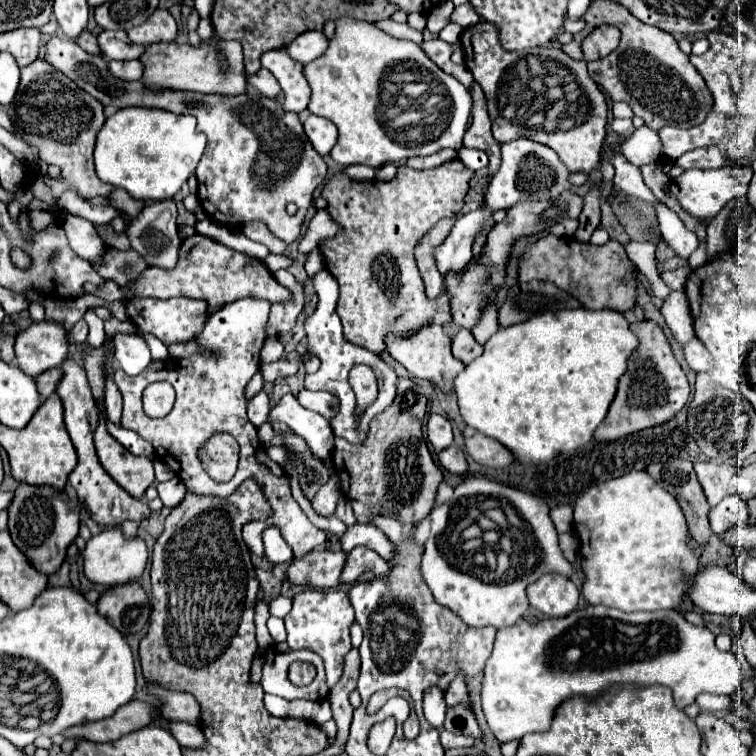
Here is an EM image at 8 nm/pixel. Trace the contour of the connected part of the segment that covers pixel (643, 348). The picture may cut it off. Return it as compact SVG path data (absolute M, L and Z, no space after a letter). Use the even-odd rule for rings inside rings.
M642 321L642 323L632 323L630 329L640 339L640 347L628 361L630 363L628 375L620 379L618 393L610 405L606 419L594 431L596 441L618 441L642 429L668 423L688 403L688 395L690 395L688 379L680 363L676 361L670 341L664 335L662 327L656 321Z

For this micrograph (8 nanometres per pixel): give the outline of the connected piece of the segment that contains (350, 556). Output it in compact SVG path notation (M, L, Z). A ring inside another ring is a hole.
M356 547L346 553L346 563L344 563L344 571L342 571L344 575L340 575L340 583L354 583L366 571L372 571L376 577L384 579L384 575L388 575L390 567L388 567L388 563L384 563L384 559L380 559L368 547Z

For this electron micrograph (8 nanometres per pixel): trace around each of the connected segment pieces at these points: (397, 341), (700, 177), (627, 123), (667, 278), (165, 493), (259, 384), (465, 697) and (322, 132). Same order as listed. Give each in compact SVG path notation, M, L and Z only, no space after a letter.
M430 323L428 327L424 327L424 331L416 331L416 335L408 335L408 337L388 335L386 349L392 355L392 359L396 359L412 377L434 383L444 395L450 395L454 391L454 377L466 367L452 355L450 337L446 337L442 327L436 323Z
M732 165L732 167L722 167L722 169L708 169L708 171L688 169L680 179L676 179L676 183L670 185L670 189L686 211L690 211L692 215L696 215L700 219L710 221L712 217L716 217L724 209L724 205L728 201L732 201L734 197L746 195L750 179L752 179L752 169L742 167L742 165Z
M612 119L610 127L612 127L612 131L622 133L622 135L626 135L626 137L630 137L630 135L634 133L634 125L632 125L630 119Z
M682 267L682 269L676 269L676 271L664 271L664 273L660 273L660 275L662 275L664 283L666 283L670 289L682 291L684 285L686 285L686 281L688 281L688 275L690 275L690 273L692 273L690 267Z
M174 477L174 479L166 481L166 483L156 485L156 489L158 489L158 497L162 499L162 503L164 503L166 507L174 507L174 505L180 503L180 501L184 499L184 495L186 495L186 487L184 487L184 483L182 483L178 477Z
M260 371L250 379L250 383L246 385L246 389L244 389L244 397L246 397L246 401L250 401L252 397L256 397L260 391L264 389L264 379L262 379L262 375L260 375Z
M456 675L456 679L448 685L448 689L444 691L446 695L446 703L450 707L456 707L456 705L468 705L472 707L472 697L470 697L470 689L468 689L468 683L462 675Z
M310 115L304 123L304 131L306 131L312 147L316 149L316 153L320 153L322 157L328 155L332 151L332 147L336 145L338 131L336 131L336 125L328 119L320 119L316 115Z

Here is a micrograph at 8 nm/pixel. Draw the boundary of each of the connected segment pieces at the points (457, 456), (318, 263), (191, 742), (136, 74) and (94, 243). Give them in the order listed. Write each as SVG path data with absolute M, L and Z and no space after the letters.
M450 445L446 449L442 449L438 453L438 459L440 459L440 465L450 471L450 473L456 473L456 475L462 475L466 473L468 469L468 461L466 461L466 455L462 449L458 449L456 445Z
M314 249L314 251L308 253L306 263L304 263L304 269L306 269L308 277L312 277L316 271L322 271L324 269L324 255L320 255L320 249Z
M170 721L168 729L182 747L202 747L204 745L202 731L196 725L186 725L186 721Z
M110 61L110 71L118 77L118 79L128 79L128 81L136 81L142 77L142 63L136 61Z
M68 215L62 223L62 229L66 231L66 237L70 241L70 247L86 261L98 261L104 251L104 243L100 241L94 225L82 217Z

